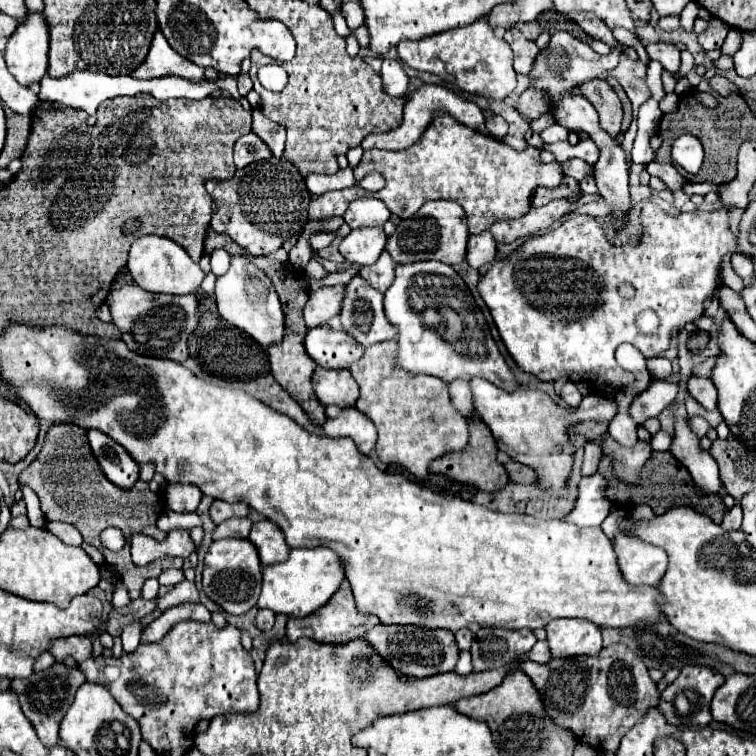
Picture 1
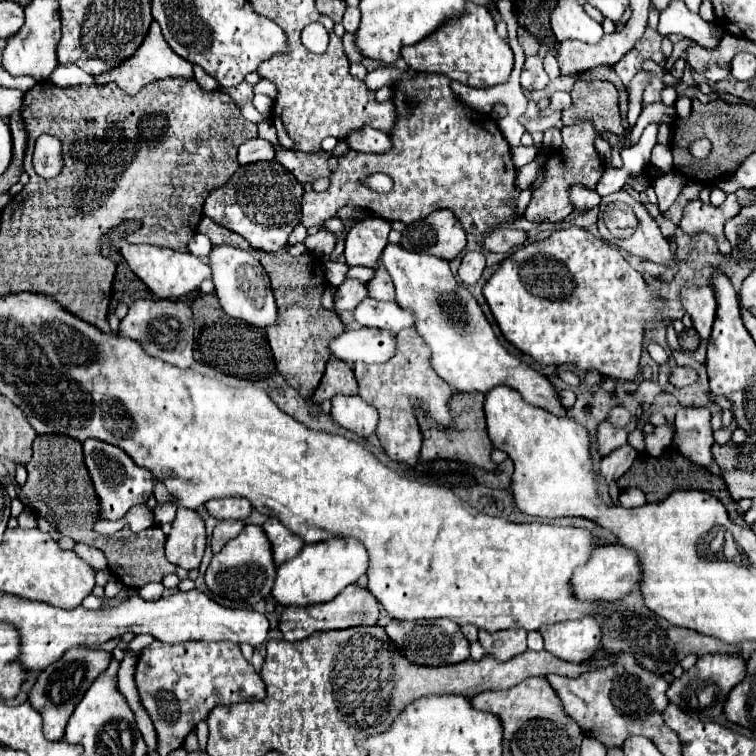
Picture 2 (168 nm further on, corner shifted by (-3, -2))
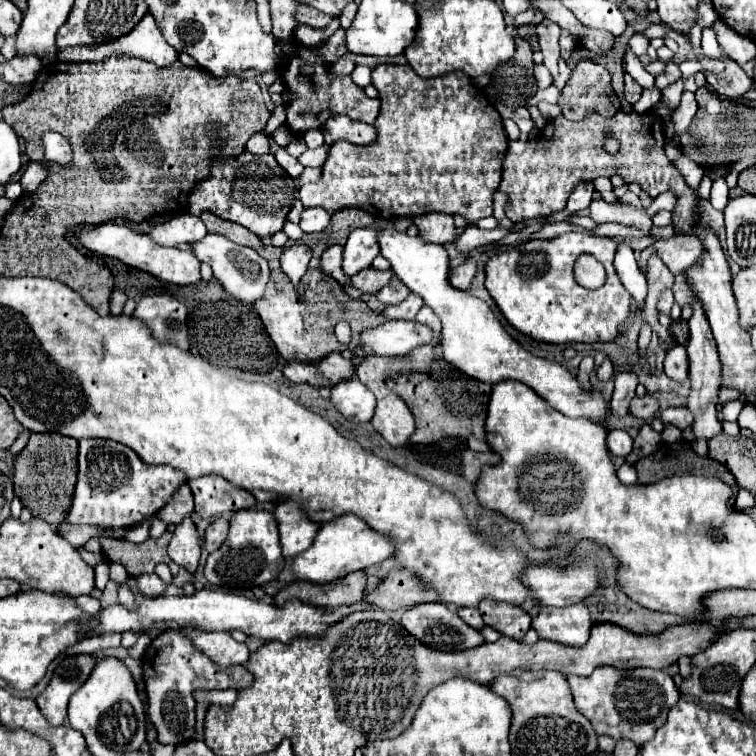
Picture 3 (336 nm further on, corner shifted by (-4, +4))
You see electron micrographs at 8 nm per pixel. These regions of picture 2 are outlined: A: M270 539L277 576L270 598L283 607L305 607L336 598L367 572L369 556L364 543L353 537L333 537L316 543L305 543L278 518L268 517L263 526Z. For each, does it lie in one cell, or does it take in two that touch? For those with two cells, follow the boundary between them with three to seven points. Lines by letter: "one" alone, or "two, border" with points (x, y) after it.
A: two, border (305, 543), (294, 557), (287, 559), (277, 567)

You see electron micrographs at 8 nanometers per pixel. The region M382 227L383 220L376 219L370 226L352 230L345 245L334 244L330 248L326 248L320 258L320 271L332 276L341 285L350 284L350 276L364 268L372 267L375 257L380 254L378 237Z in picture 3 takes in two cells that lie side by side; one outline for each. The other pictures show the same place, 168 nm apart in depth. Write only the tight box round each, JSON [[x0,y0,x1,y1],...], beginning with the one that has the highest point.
[[342,219,383,277],[320,244,350,285]]

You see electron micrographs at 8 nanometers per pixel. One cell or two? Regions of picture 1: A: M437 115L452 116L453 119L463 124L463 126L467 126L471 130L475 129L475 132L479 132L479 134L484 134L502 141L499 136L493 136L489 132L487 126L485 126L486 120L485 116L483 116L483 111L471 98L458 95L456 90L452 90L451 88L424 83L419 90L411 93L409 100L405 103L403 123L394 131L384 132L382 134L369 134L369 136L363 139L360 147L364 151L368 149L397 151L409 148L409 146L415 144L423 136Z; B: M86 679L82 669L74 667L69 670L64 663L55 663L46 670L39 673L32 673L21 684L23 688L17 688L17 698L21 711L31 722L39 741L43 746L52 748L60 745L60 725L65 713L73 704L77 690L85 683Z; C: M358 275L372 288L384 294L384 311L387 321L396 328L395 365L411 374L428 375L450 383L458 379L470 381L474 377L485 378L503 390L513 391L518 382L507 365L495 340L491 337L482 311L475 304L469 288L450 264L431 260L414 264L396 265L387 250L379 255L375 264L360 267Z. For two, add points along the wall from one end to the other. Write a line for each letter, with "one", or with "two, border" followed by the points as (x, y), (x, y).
A: one
B: one
C: two, border (396, 265), (394, 267), (394, 279), (384, 292), (384, 295)

